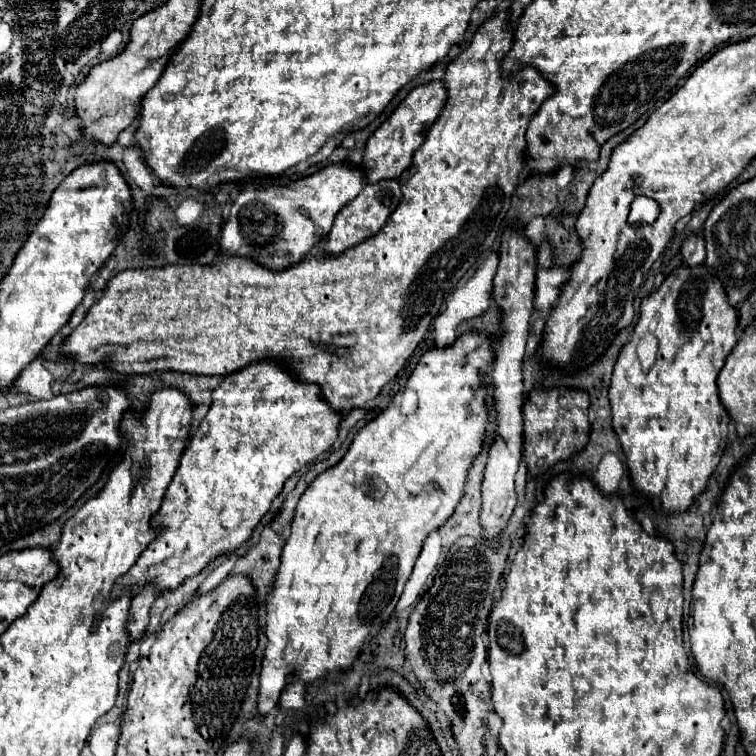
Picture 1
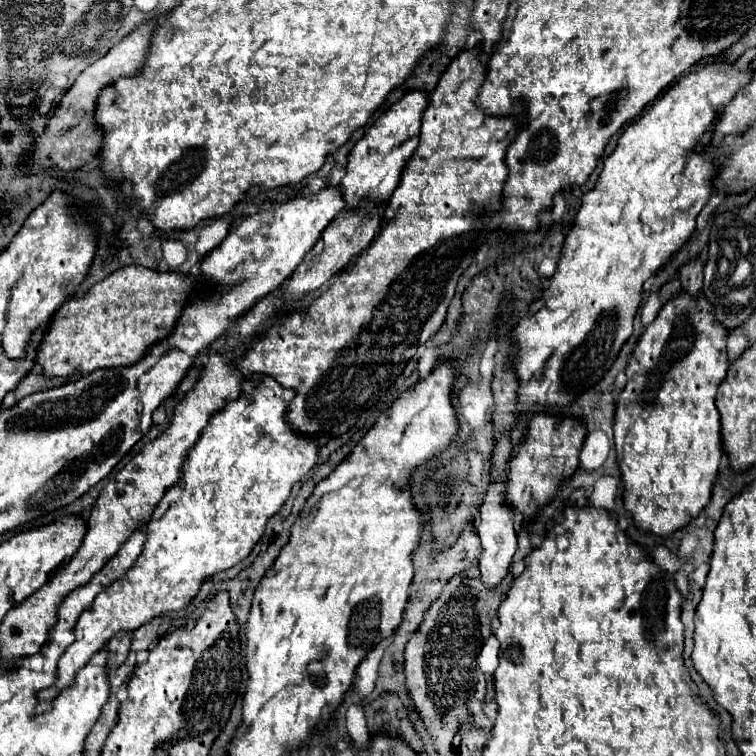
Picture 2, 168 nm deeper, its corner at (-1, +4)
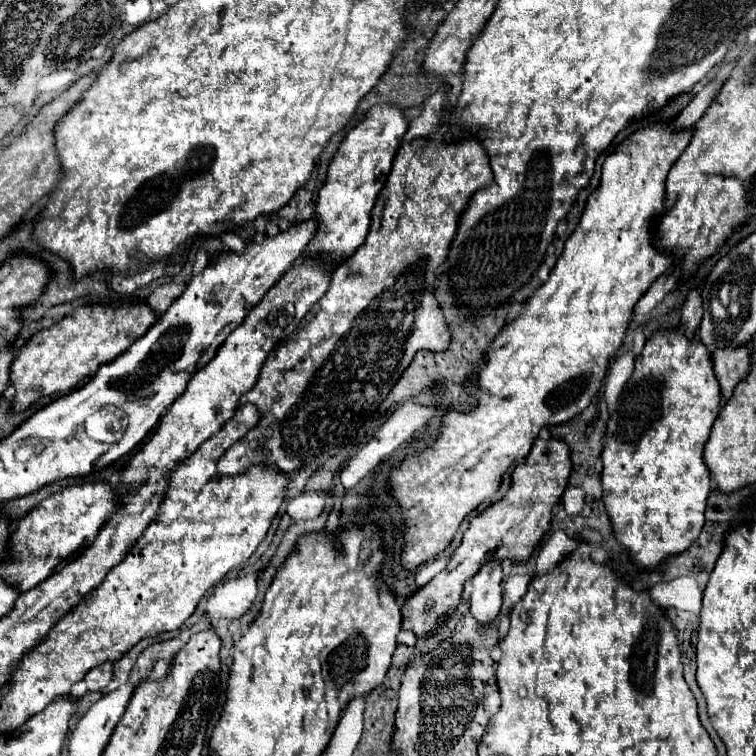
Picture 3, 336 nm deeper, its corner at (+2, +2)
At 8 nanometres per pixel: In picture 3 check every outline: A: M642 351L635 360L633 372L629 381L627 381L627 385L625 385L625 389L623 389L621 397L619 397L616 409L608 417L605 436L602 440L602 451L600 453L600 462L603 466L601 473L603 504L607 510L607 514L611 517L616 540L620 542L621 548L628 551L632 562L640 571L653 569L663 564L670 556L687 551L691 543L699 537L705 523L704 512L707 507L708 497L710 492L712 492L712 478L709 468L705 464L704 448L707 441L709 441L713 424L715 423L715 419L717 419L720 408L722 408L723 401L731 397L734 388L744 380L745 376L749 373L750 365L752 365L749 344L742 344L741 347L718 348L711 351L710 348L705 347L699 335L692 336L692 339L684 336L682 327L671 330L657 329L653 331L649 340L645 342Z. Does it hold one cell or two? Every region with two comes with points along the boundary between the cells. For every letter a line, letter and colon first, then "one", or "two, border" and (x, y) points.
A: two, border (712, 351), (711, 361), (714, 375), (724, 399)

